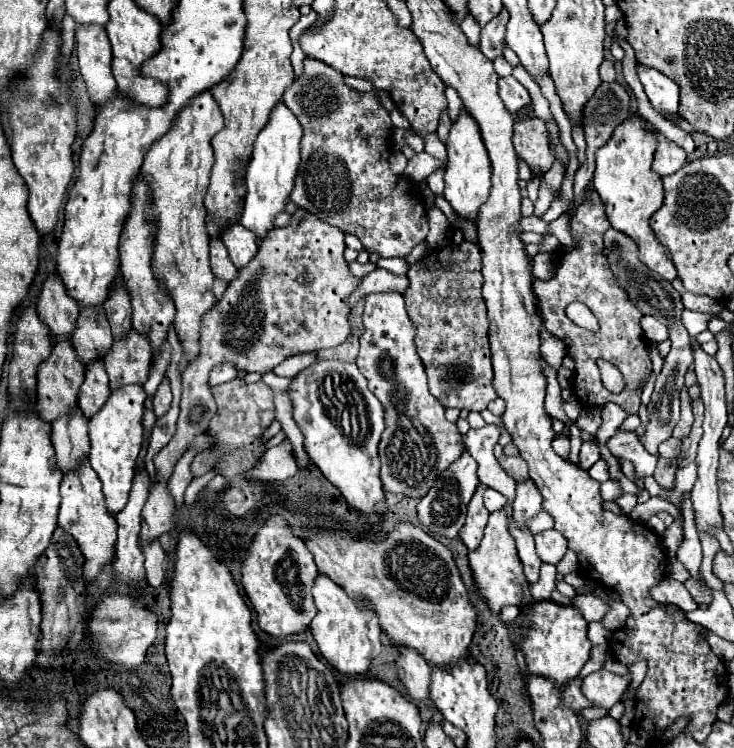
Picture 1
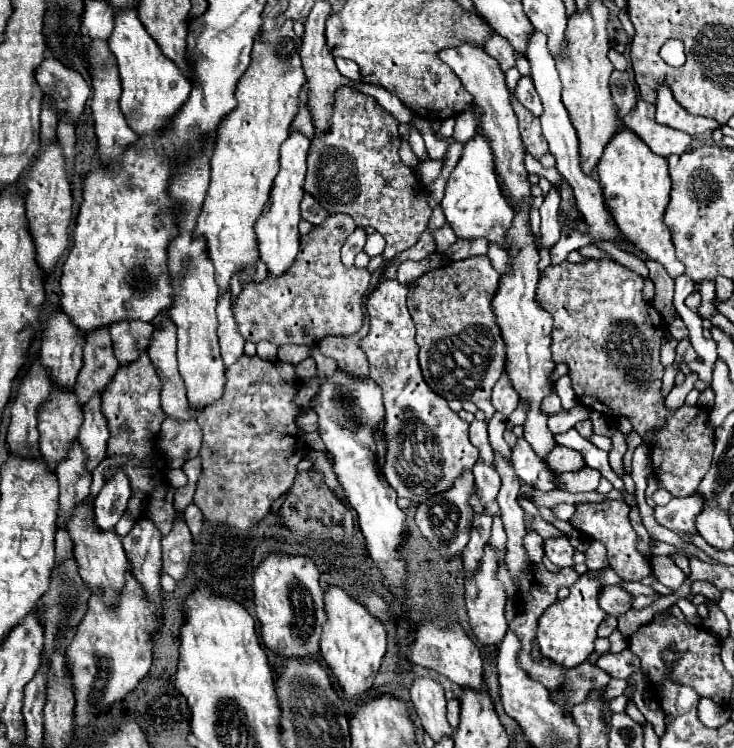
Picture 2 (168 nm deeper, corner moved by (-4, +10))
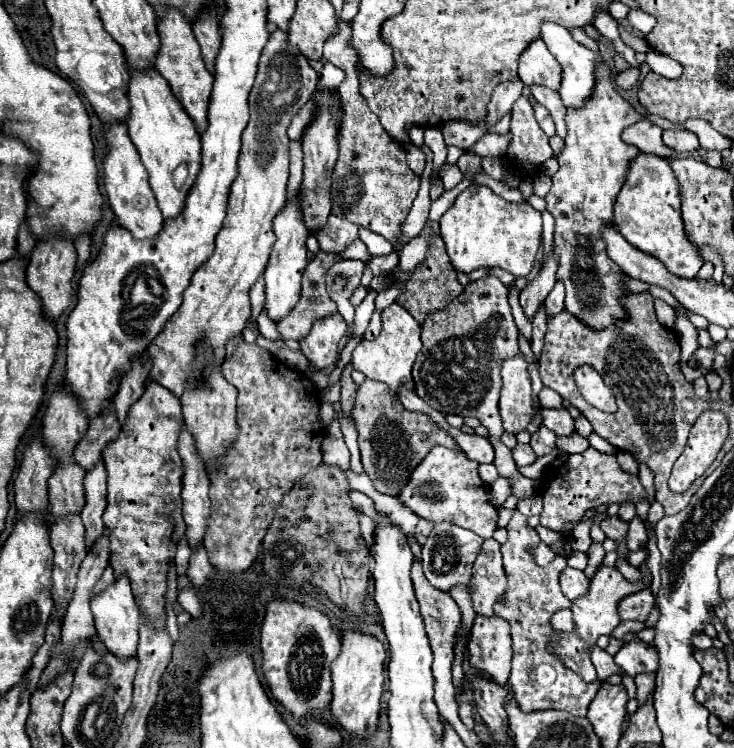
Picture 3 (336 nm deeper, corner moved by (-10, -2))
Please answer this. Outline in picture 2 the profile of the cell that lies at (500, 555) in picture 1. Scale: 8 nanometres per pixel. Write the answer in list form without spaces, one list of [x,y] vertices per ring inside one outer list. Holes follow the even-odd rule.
[[[486,544],[478,572],[466,580],[466,608],[468,608],[468,616],[470,616],[470,626],[482,644],[500,644],[500,640],[504,638],[504,634],[508,630],[508,624],[504,620],[506,588],[498,580],[498,566],[500,566],[498,550],[494,546]]]

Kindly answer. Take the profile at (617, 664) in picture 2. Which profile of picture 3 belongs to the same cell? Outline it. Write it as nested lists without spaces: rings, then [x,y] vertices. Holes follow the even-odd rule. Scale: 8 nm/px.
[[[632,640],[618,650],[618,654],[614,656],[614,662],[622,666],[630,676],[636,676],[640,672],[656,672],[658,652],[652,644]]]

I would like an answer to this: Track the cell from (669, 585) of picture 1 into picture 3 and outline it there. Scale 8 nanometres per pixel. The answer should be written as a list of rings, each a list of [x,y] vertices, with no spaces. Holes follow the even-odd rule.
[[[520,512],[512,514],[508,522],[508,542],[502,546],[502,560],[504,572],[508,578],[508,590],[504,594],[506,602],[496,602],[496,616],[504,618],[510,624],[510,638],[512,638],[512,674],[508,680],[508,690],[520,704],[524,712],[536,710],[566,710],[574,716],[586,716],[590,702],[594,700],[600,682],[584,682],[566,666],[552,666],[556,670],[556,678],[550,686],[542,686],[536,676],[536,668],[540,664],[548,664],[548,644],[556,630],[552,628],[550,620],[556,610],[572,608],[572,602],[560,590],[560,572],[567,566],[567,560],[557,555],[548,566],[536,566],[534,558],[526,552],[526,548],[534,542],[540,542],[534,528],[526,526],[526,516]]]

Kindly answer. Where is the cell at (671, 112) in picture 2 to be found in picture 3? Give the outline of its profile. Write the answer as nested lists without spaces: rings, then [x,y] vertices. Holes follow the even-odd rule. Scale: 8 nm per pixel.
[[[666,130],[664,144],[670,146],[674,152],[694,152],[700,148],[696,134],[686,130]]]

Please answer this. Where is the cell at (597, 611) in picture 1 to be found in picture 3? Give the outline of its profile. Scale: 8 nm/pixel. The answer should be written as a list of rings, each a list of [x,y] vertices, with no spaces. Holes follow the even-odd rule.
[[[646,588],[642,592],[636,592],[632,596],[626,596],[620,604],[618,604],[618,614],[622,620],[638,620],[644,622],[650,614],[650,610],[654,608],[654,600],[652,600],[652,590]]]

